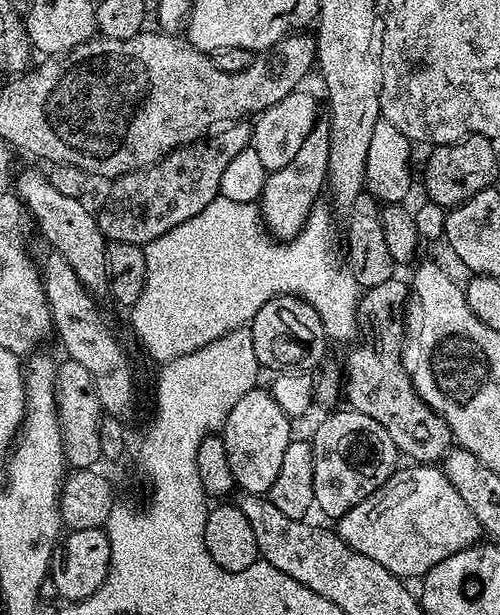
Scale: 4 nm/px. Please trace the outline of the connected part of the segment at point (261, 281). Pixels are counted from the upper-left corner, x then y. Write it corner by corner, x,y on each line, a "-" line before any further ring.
218,197
213,199
205,209
195,213
195,217
183,221
183,225
175,225
175,229
163,233
163,237
144,244
144,249
145,260
147,261
147,281
143,285
143,297
139,297
139,301
135,301
135,305
131,309
131,315
133,315
134,333
141,338
142,345
149,350
150,357
158,359
158,364
164,365
171,362
175,357
183,357
187,353
191,353
219,337
223,337
228,331
234,331
236,327
252,324
255,313
259,313
259,309
263,309
263,305
267,305
267,301
271,301
276,295
297,295
301,299
307,300
315,309
315,313
319,313
325,334
330,340
338,339
339,342
345,343
352,335
356,336
358,334
359,328
356,318
349,316
348,319
347,316
340,315
337,312
337,303
343,302
348,295
354,294
353,296
356,296
359,288
355,277
351,277
348,266
341,264
340,267
337,264
336,257
333,256
333,219
329,216
329,211
324,205
318,205
313,208
313,212
310,213
305,227
296,237
288,241
275,241
273,236
263,226
263,220
257,203
227,201

